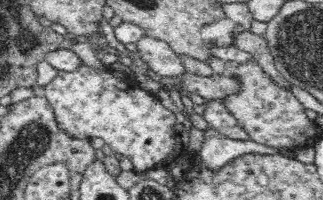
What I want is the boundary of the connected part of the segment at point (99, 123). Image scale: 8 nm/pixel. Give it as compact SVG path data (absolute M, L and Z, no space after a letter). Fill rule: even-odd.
M82 62L80 68L72 72L58 71L53 80L42 88L44 96L53 108L58 127L70 138L88 141L92 138L102 138L114 152L120 152L122 156L129 158L136 172L144 172L150 168L163 168L164 160L176 152L176 140L178 140L174 128L176 114L166 109L154 95L142 89L135 78L114 76L109 67L107 68L96 71L96 68L90 68Z

